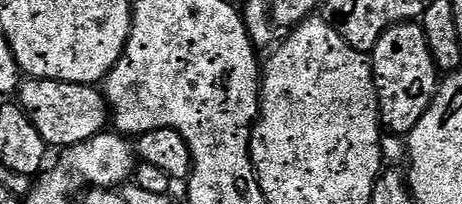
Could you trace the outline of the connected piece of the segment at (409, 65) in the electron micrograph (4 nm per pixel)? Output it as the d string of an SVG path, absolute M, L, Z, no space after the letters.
M407 23L390 28L372 51L372 68L378 86L378 116L381 124L394 133L409 135L416 123L420 123L424 111L428 111L440 84L440 70L434 63L421 24Z

